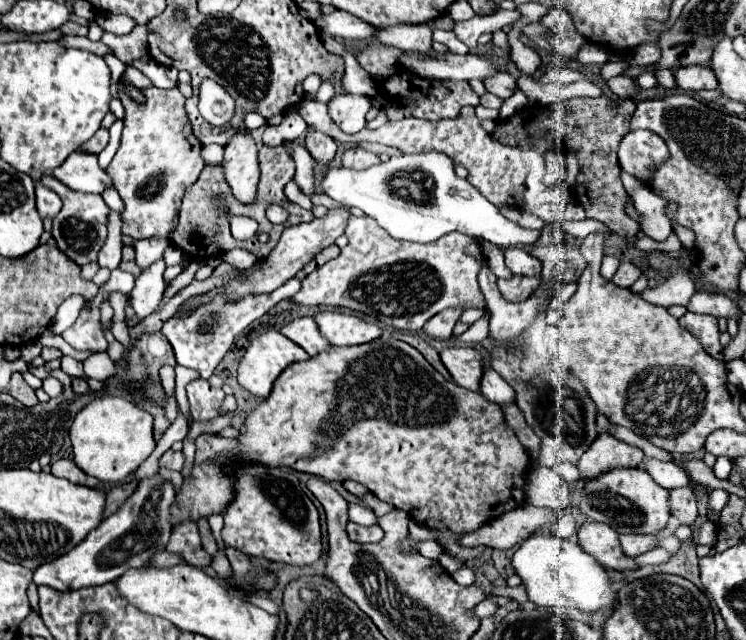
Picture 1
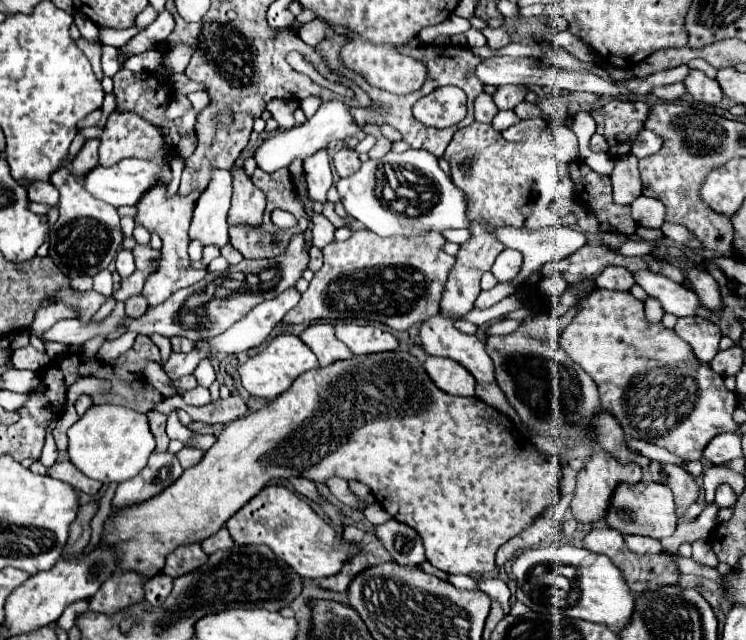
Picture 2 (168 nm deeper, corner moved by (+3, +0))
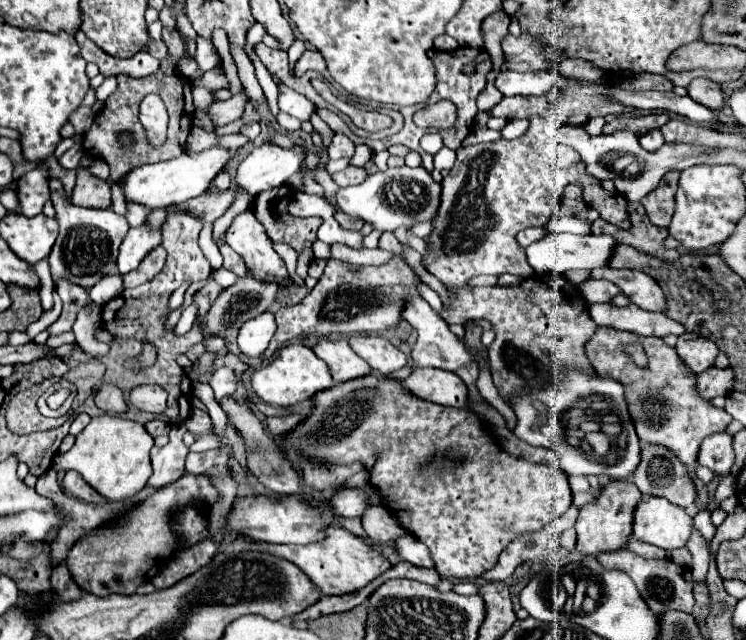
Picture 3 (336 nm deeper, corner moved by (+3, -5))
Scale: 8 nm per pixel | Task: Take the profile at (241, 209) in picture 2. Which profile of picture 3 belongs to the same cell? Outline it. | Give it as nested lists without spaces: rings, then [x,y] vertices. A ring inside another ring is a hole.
[[[252,211],[240,213],[228,233],[226,243],[244,259],[248,273],[262,283],[282,283],[288,279],[284,261],[272,249],[272,241],[266,235],[264,225],[254,217]]]

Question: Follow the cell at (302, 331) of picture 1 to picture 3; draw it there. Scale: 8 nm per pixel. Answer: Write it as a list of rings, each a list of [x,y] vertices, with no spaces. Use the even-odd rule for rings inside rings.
[[[320,339],[320,343],[314,347],[314,353],[322,361],[326,361],[326,365],[332,373],[332,379],[336,383],[366,377],[372,373],[372,367],[352,351],[352,347],[348,345],[346,339],[338,339],[338,341]]]

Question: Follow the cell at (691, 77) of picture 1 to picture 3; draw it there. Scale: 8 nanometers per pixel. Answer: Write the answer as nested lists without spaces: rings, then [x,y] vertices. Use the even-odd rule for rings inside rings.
[[[694,79],[688,85],[688,95],[696,103],[702,103],[708,109],[722,109],[724,107],[722,87],[710,79]]]

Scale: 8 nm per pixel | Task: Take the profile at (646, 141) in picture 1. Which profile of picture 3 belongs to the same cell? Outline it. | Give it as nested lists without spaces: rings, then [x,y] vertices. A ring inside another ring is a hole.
[[[652,129],[652,131],[644,133],[640,137],[640,145],[644,149],[658,149],[658,145],[662,145],[662,133],[660,133],[660,129]]]

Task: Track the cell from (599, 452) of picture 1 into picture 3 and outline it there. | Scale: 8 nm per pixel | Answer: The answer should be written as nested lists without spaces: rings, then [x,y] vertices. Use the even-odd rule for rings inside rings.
[[[610,481],[594,503],[580,507],[580,515],[576,521],[578,531],[578,545],[576,549],[584,557],[596,557],[600,553],[612,553],[618,549],[628,547],[632,537],[632,523],[634,523],[634,509],[640,503],[642,493],[634,483],[628,481]]]

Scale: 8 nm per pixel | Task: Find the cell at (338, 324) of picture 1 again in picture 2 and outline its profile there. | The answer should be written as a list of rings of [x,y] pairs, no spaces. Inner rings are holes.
[[[336,324],[334,332],[336,338],[352,350],[352,354],[374,354],[398,348],[398,340],[390,332],[384,332],[376,326]]]

